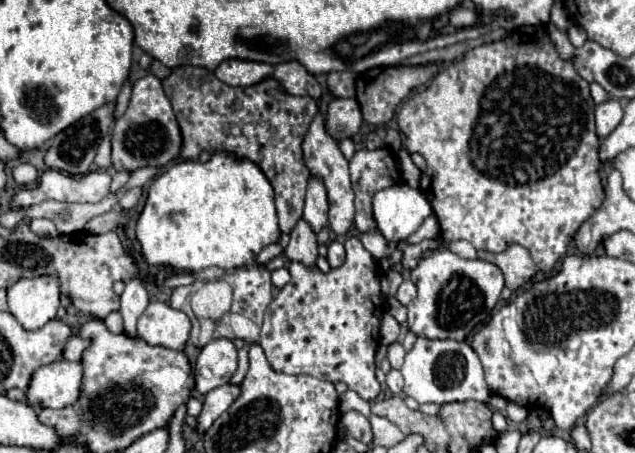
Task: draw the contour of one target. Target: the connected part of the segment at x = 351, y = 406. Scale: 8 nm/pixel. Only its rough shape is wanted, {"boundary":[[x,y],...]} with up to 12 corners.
{"boundary":[[353,390],[341,394],[341,412],[357,410],[371,416],[369,402]]}

